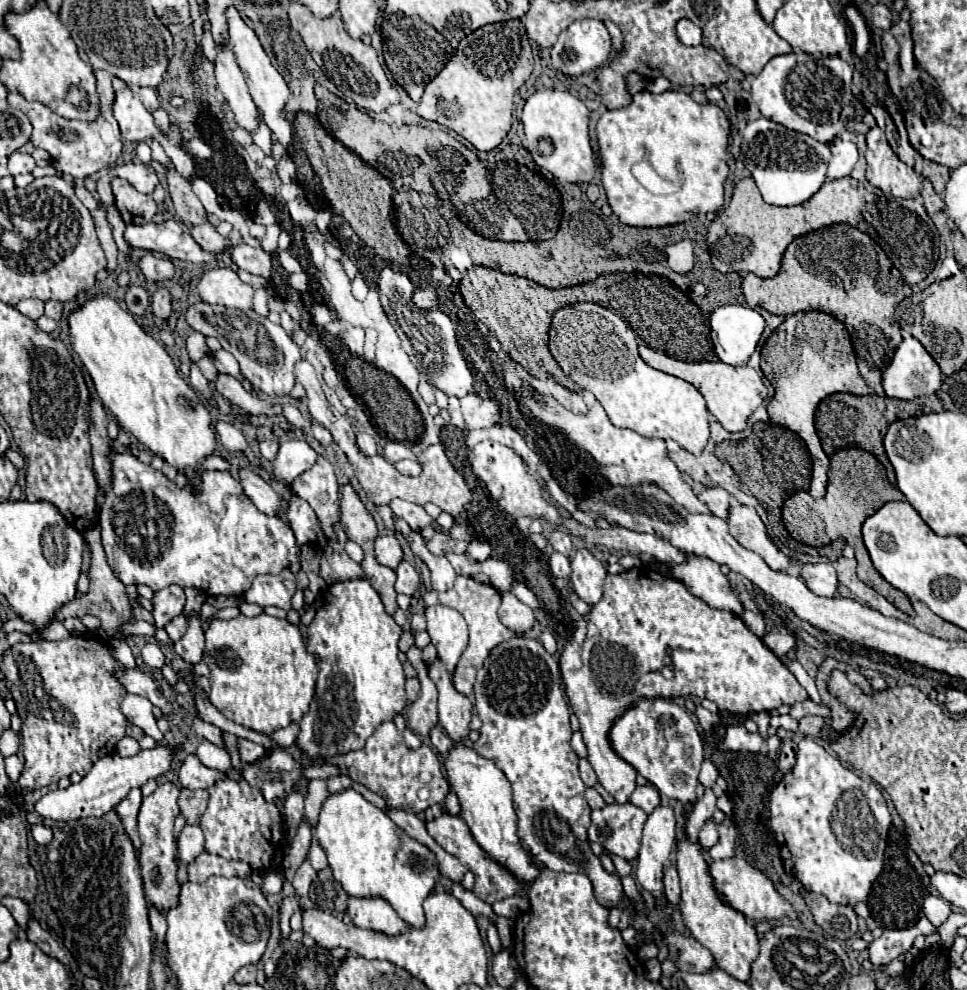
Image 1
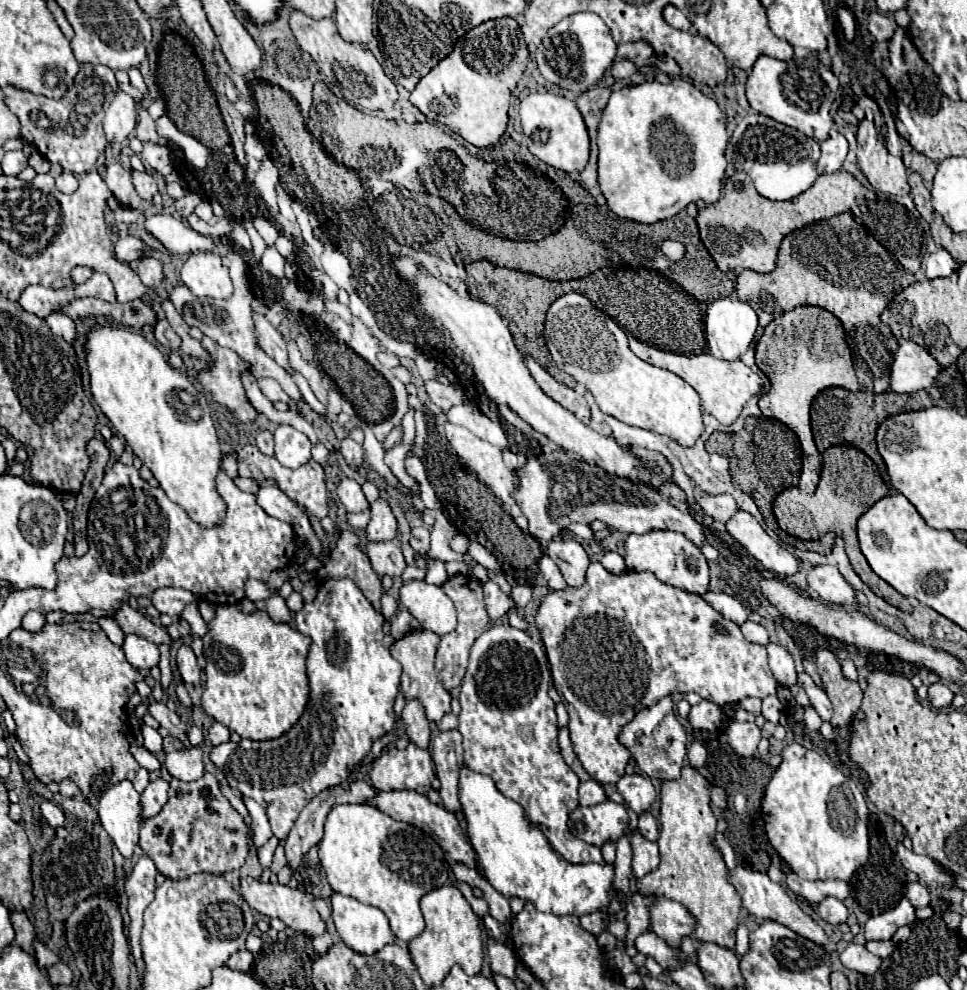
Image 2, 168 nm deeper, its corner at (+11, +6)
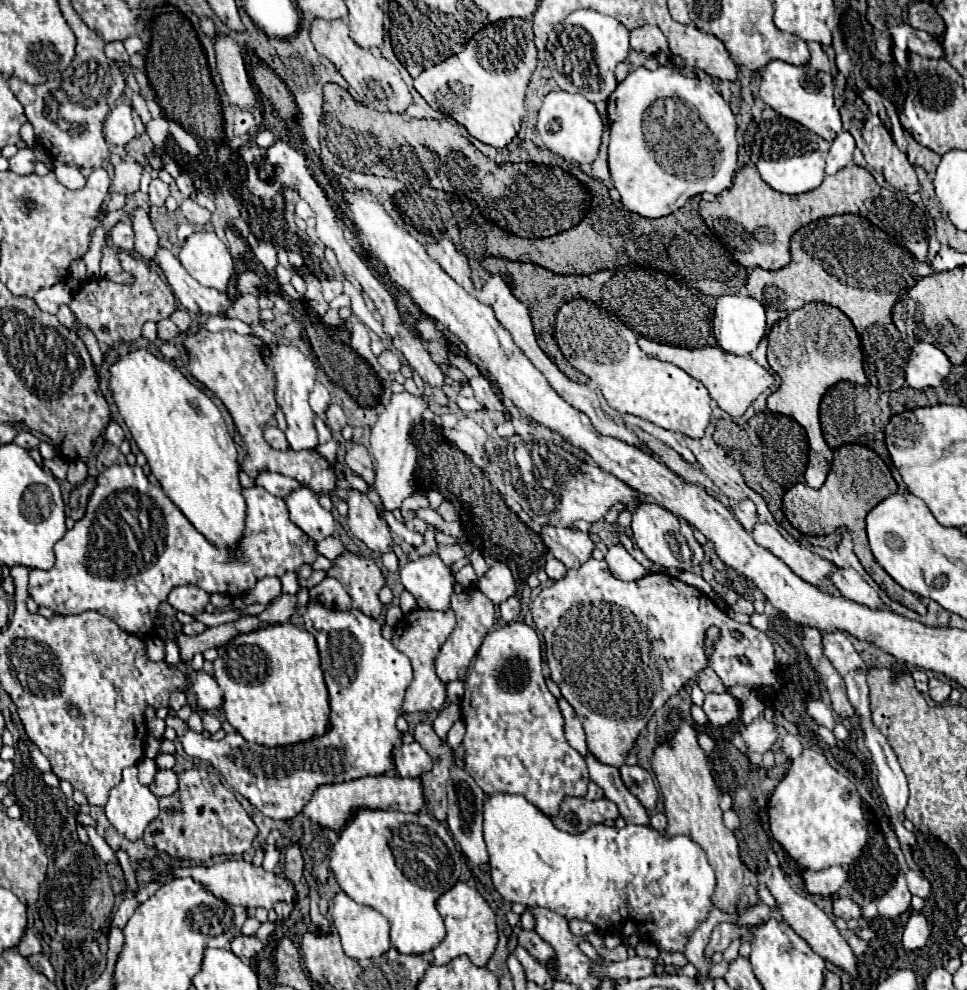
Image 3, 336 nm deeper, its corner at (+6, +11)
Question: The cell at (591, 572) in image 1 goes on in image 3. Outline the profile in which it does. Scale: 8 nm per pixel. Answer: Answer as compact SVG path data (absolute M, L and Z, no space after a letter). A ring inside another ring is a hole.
M545 526L541 528L541 540L545 542L547 550L567 568L579 568L591 558L591 552L595 548L589 534L577 528Z

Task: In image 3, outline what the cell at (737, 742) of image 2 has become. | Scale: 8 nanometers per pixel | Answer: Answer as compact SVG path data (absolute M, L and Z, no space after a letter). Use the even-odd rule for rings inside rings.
M759 716L757 720L753 720L749 726L745 726L741 730L741 736L743 736L749 752L765 754L777 742L779 732L777 732L777 726L773 722L767 722L763 716Z

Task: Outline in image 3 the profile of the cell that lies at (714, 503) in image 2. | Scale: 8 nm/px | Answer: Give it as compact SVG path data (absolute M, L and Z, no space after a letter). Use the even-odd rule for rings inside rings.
M743 500L743 502L737 502L731 510L733 510L733 516L743 524L743 528L747 532L751 532L753 530L753 524L757 524L755 504L751 500Z

